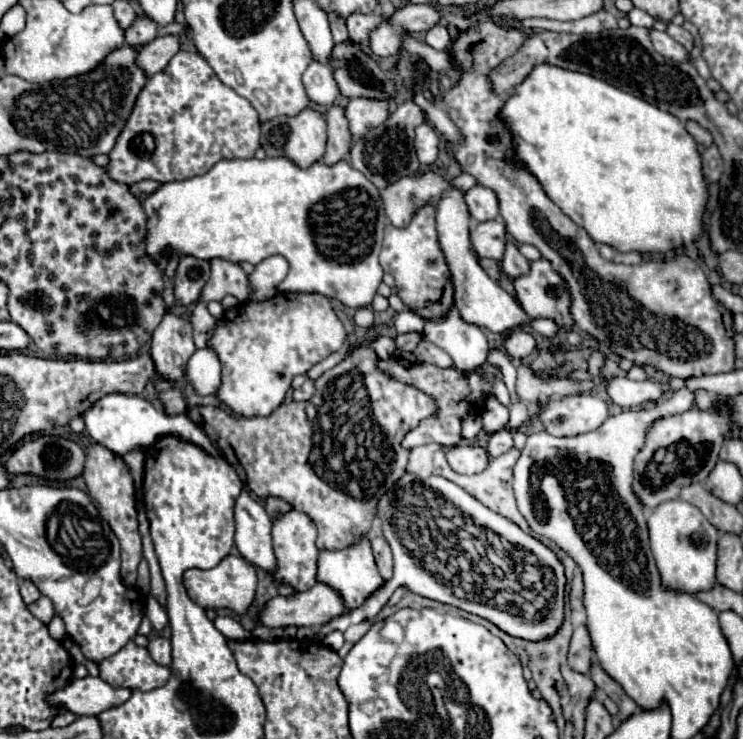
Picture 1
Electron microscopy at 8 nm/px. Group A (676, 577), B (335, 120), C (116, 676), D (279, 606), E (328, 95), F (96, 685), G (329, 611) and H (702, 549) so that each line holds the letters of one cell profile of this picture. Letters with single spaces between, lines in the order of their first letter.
A H
B
C
D G
E
F

